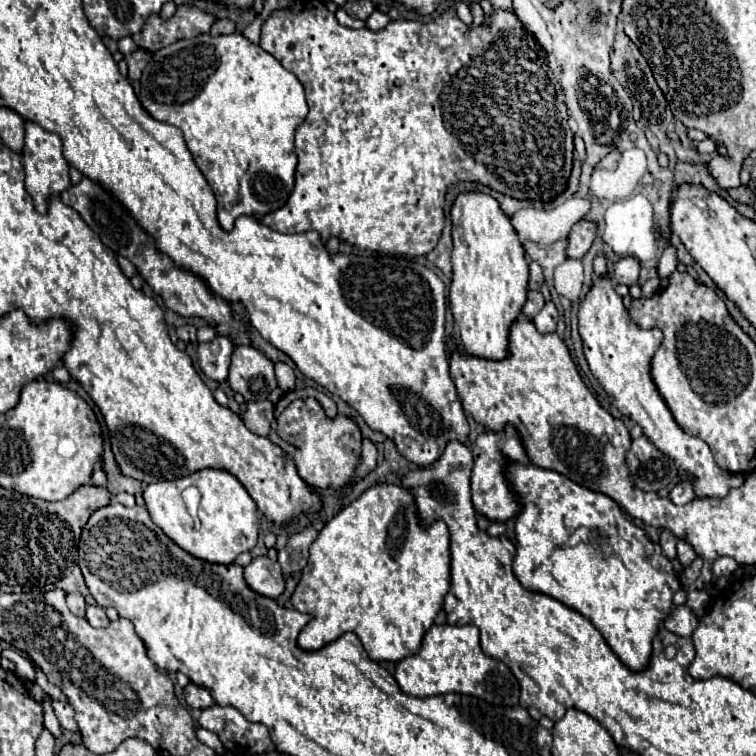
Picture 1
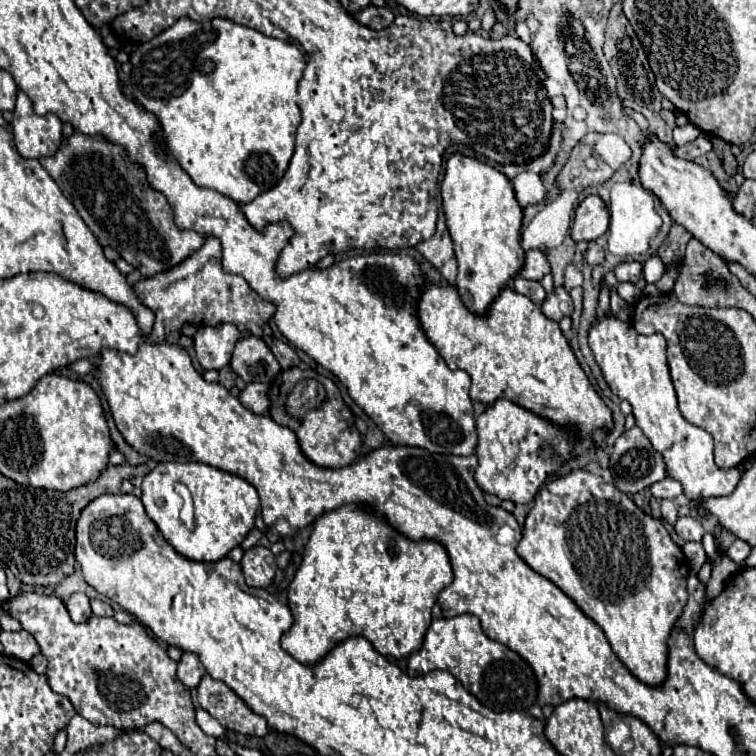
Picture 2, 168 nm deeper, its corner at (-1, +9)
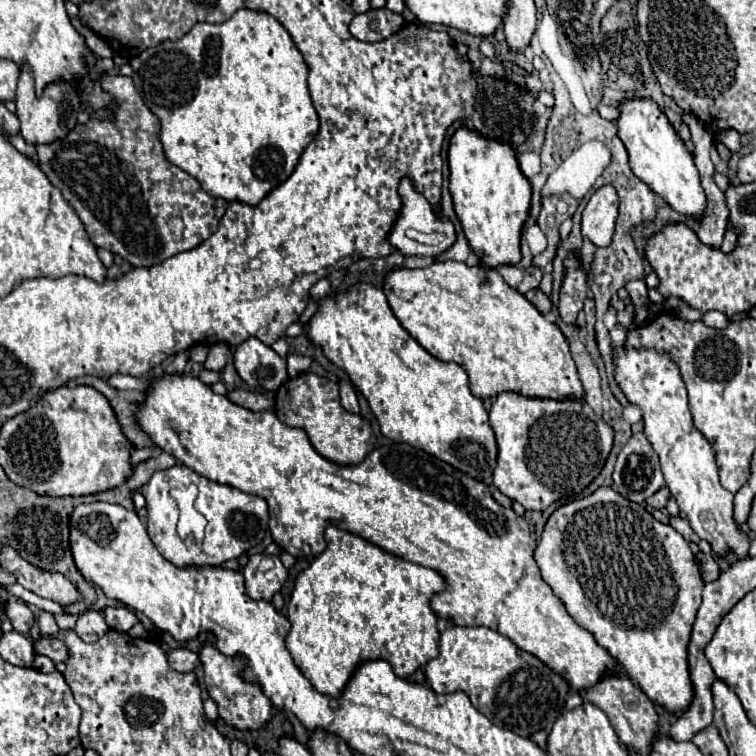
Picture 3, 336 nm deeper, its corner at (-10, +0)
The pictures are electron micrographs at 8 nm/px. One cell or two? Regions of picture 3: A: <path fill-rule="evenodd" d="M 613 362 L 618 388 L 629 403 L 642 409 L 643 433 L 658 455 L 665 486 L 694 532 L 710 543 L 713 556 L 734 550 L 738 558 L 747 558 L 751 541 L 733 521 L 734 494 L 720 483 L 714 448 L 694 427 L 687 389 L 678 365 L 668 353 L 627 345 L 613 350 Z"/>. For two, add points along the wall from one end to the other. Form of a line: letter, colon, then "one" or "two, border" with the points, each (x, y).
A: one

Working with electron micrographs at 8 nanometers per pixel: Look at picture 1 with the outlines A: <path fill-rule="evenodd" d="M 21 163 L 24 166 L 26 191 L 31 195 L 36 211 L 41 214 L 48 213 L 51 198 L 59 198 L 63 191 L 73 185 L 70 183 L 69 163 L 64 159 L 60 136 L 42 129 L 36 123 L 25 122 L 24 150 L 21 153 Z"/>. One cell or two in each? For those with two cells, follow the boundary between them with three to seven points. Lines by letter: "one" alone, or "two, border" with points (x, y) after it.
A: one

